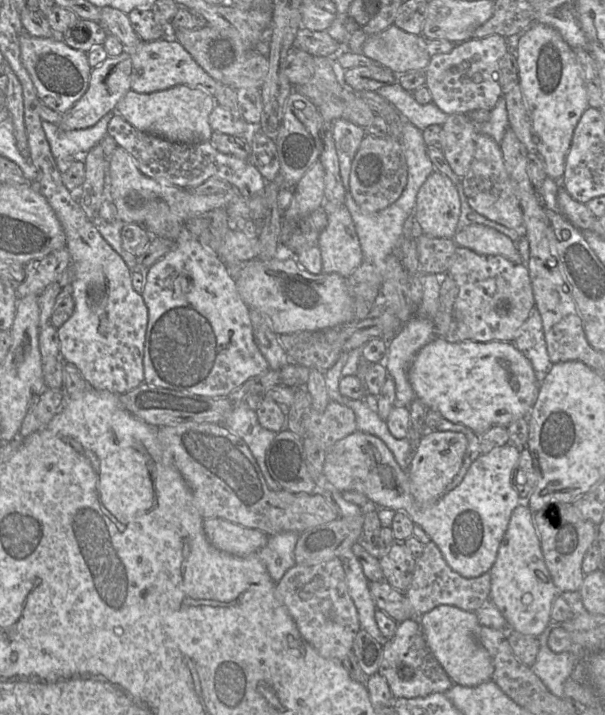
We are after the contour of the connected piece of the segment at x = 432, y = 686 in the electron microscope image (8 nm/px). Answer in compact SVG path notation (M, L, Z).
M418 619L398 623L394 636L383 644L383 659L378 673L387 680L395 699L445 693L455 684L429 649Z

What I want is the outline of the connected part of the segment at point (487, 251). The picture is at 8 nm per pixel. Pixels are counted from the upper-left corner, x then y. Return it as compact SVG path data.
M470 225L455 233L453 242L457 247L469 249L479 255L502 256L514 264L522 259L516 245L505 235L484 225Z

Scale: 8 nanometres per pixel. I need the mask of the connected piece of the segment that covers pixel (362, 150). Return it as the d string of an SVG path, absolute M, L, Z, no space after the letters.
M366 135L352 160L349 175L348 192L359 208L368 213L387 208L401 196L406 183L407 164L399 140Z

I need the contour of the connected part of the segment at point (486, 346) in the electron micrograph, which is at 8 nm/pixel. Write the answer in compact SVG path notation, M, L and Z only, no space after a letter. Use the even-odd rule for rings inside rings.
M438 337L419 350L409 368L408 376L415 397L428 409L438 411L443 419L461 424L479 435L493 426L506 428L517 419L528 418L540 384L530 361L511 342L458 342Z

